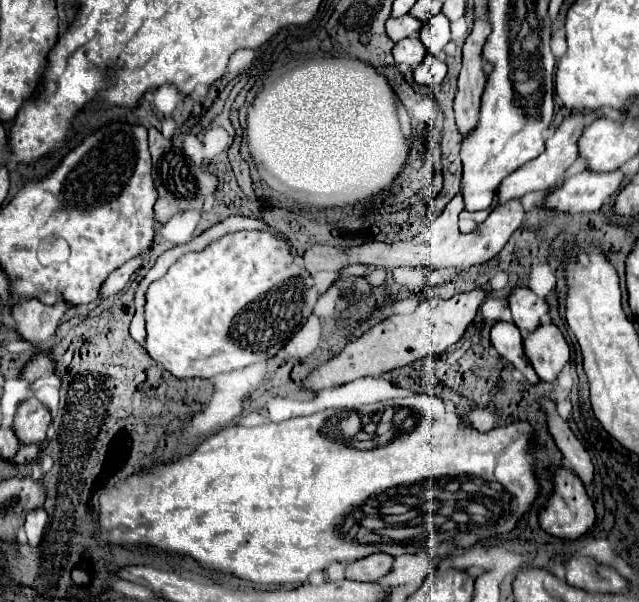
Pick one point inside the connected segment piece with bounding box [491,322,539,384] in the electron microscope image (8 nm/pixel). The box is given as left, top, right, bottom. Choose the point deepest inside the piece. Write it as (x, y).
(507, 340)

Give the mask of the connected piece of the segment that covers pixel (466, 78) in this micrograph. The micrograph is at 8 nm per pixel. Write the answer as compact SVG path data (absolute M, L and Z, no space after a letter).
M475 18L473 32L469 34L463 46L463 68L459 74L457 96L455 96L455 122L463 138L479 122L481 94L487 82L487 74L483 72L481 48L489 34L491 34L489 22L485 18Z

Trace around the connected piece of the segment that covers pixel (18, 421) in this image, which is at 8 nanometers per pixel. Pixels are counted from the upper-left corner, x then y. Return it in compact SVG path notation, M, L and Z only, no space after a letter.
M27 398L25 402L21 402L17 410L13 430L23 444L39 444L45 440L49 422L51 422L51 414L47 406L37 398Z

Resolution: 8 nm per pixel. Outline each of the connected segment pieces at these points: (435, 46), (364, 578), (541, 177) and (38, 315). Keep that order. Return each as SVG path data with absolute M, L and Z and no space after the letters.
M437 14L431 20L427 20L421 28L421 42L431 54L439 56L439 52L449 42L449 20L443 14Z
M371 554L347 564L345 578L355 582L373 582L389 574L391 568L393 568L393 558L389 554Z
M571 114L569 118L565 118L555 134L551 138L547 138L547 148L543 154L539 154L535 160L527 162L525 166L517 168L511 176L507 176L501 186L499 186L499 202L507 202L511 198L521 198L527 192L547 192L551 188L555 188L559 182L563 182L565 170L577 160L579 156L579 148L577 148L577 140L585 130L585 122L583 122L583 114Z
M25 300L23 304L19 302L13 310L13 320L17 324L19 334L33 346L49 352L49 348L45 348L43 344L47 344L55 336L59 320L69 308L65 304L45 306L39 300Z

